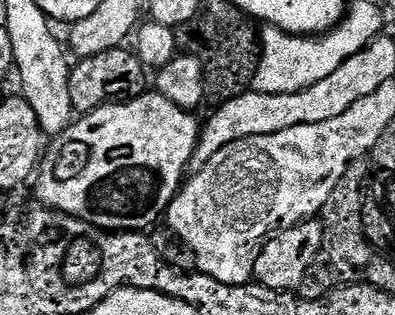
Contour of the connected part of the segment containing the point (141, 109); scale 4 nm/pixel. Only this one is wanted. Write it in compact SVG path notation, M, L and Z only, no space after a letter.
M155 90L146 91L144 96L136 96L133 100L127 100L119 104L104 104L103 107L95 109L93 112L86 112L80 118L74 119L73 123L52 141L53 144L48 145L47 151L44 153L43 159L39 164L39 171L36 173L37 180L37 196L36 198L42 205L48 209L61 212L64 216L74 216L83 222L91 222L100 228L108 228L111 232L141 232L149 230L157 219L164 217L169 210L169 204L177 197L178 192L183 187L183 181L186 179L187 171L190 167L193 151L197 148L197 140L201 136L202 125L197 124L196 115L193 112L183 110L179 106L175 106L175 102L167 102L167 98L163 98Z

